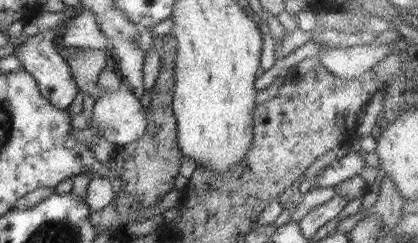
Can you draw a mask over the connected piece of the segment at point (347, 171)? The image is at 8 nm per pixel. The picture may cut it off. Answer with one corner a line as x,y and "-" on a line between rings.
350,150
346,156
332,162
332,165
318,174
314,180
303,179
300,191
306,193
316,188
337,186
352,176
360,175
366,166
364,158
357,153
357,150

